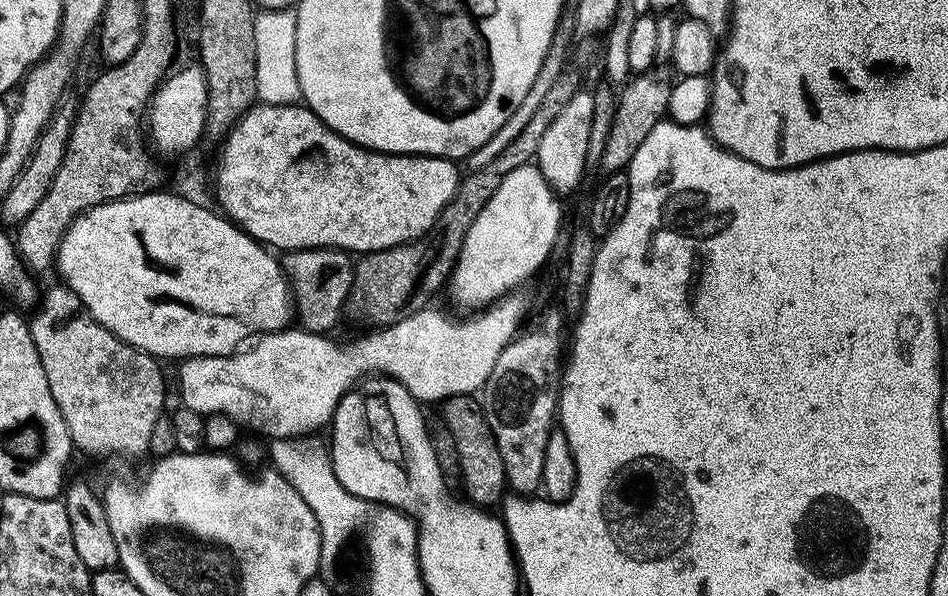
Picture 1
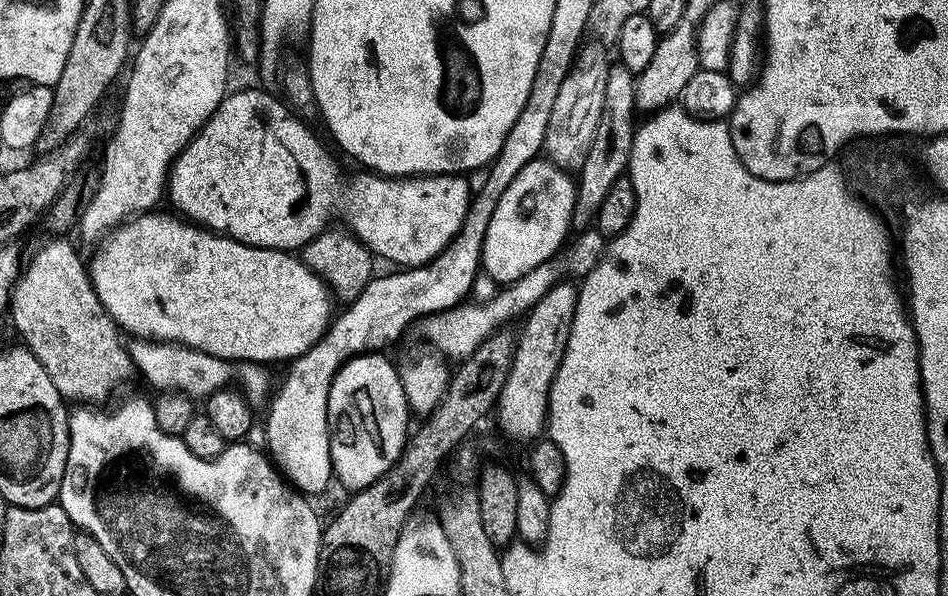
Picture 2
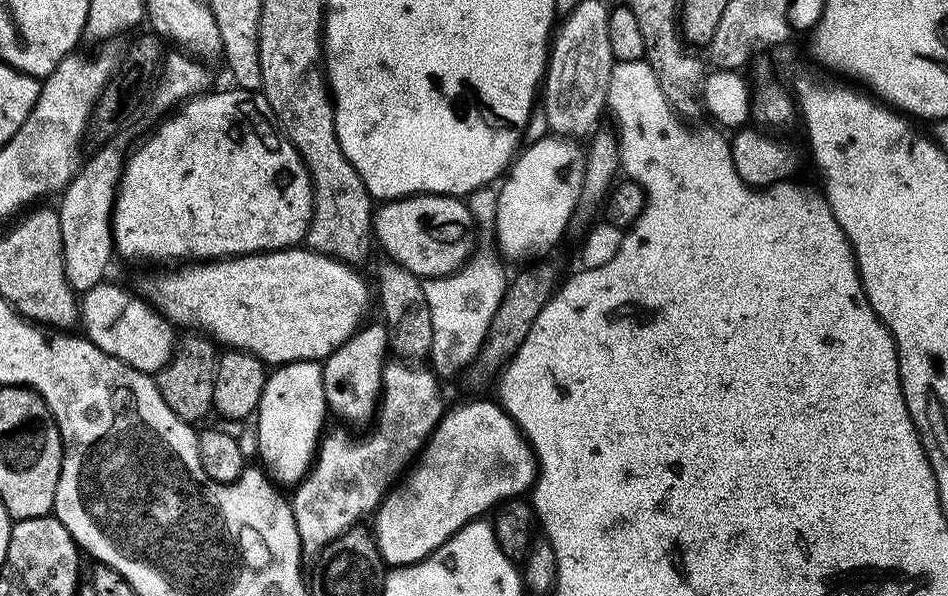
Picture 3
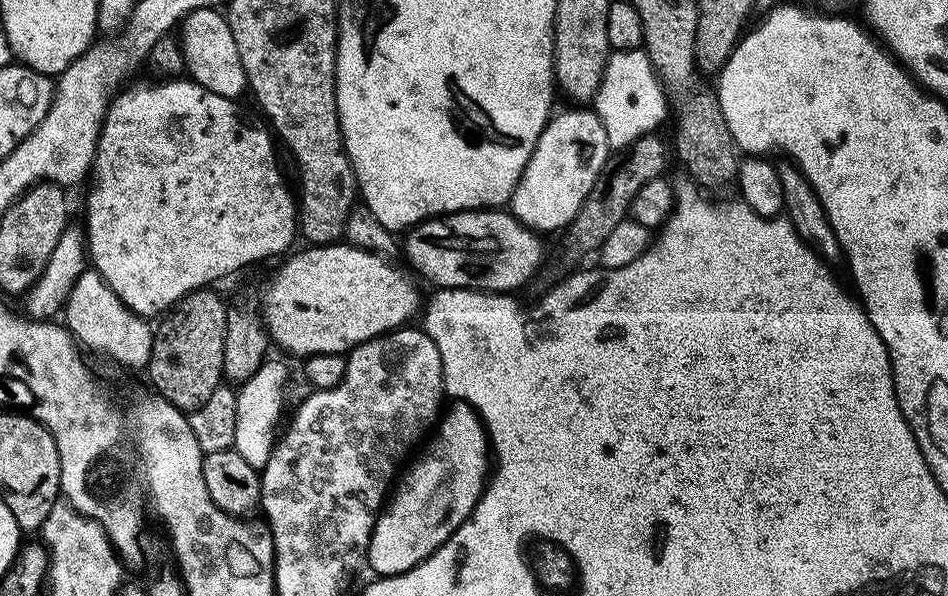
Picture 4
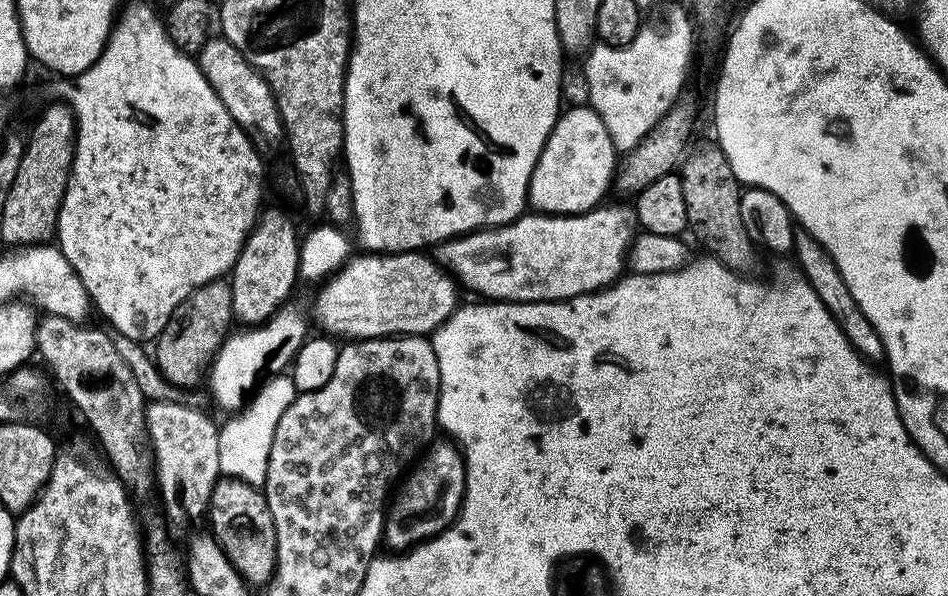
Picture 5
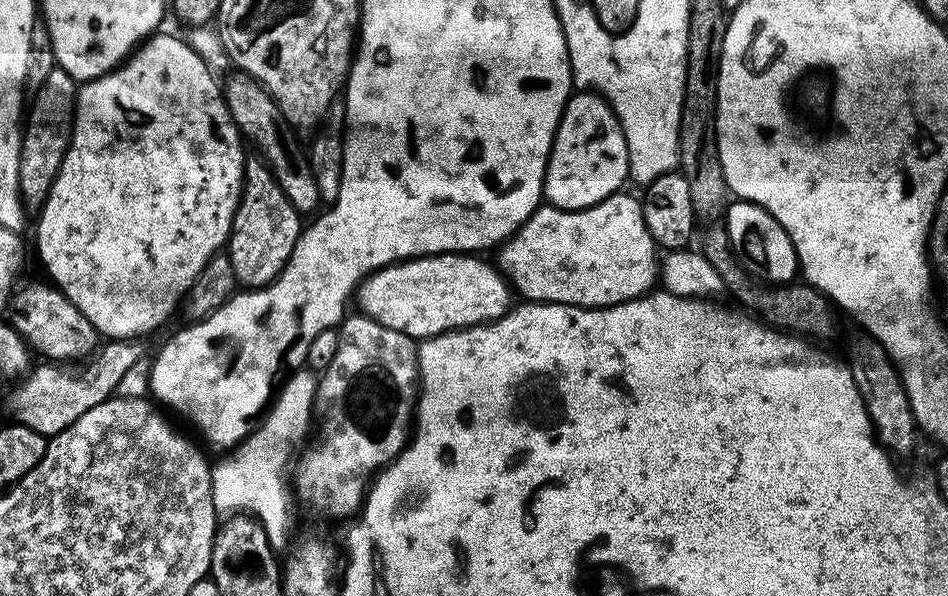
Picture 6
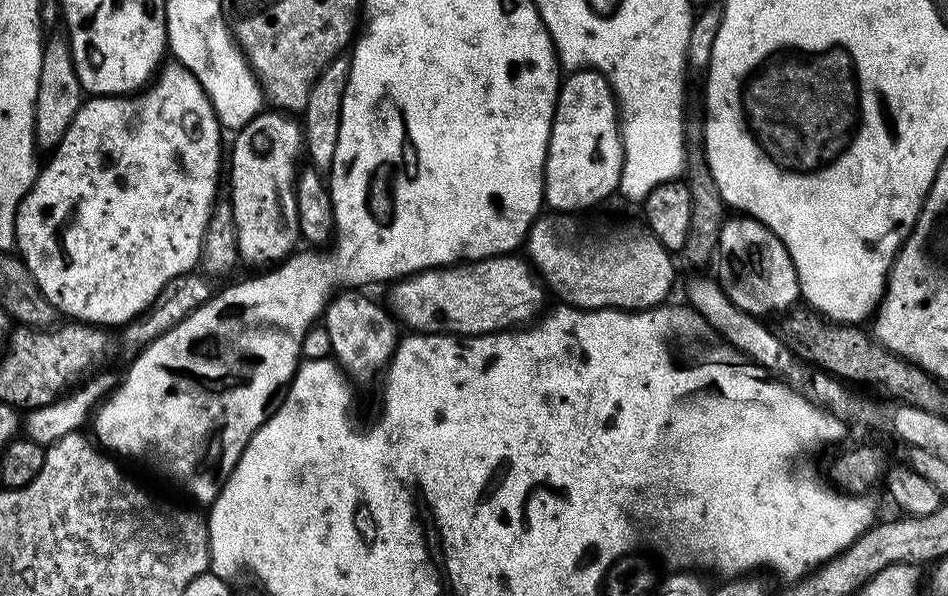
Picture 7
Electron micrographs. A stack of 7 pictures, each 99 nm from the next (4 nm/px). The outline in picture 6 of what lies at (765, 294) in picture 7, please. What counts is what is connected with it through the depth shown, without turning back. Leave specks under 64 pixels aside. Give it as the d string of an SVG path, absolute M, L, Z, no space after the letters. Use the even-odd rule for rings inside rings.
M739 198L731 202L732 205L729 203L723 209L722 223L728 232L733 252L741 261L747 262L748 271L759 277L761 281L772 284L795 281L800 259L796 256L794 242L790 242L790 234L786 234L782 222L778 222L778 218L774 218L774 214L770 214L770 210L766 210L760 204Z

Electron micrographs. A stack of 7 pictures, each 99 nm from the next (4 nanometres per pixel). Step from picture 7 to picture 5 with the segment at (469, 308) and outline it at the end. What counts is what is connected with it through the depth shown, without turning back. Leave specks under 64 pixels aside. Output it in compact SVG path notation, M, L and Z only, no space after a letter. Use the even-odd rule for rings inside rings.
M417 250L415 252L393 252L391 254L360 254L360 255L364 255L364 256L353 255L351 259L341 264L340 267L337 268L336 271L333 272L331 276L327 277L327 279L325 279L323 283L319 285L319 288L321 287L320 293L317 294L316 301L314 301L312 304L312 316L313 317L311 316L311 319L314 321L314 324L315 324L314 319L316 319L316 324L318 327L320 327L317 329L319 329L321 333L327 334L333 338L341 338L340 336L344 336L343 339L345 341L369 340L370 338L378 338L379 336L424 336L425 334L431 334L435 332L436 329L439 328L441 324L445 324L445 322L450 318L450 314L456 311L458 307L458 299L456 300L456 288L458 289L457 281L453 279L453 277L449 275L449 273L445 272L444 269L441 268L440 265L436 263L435 259L433 259L431 255L425 254L423 251L420 251L420 250Z

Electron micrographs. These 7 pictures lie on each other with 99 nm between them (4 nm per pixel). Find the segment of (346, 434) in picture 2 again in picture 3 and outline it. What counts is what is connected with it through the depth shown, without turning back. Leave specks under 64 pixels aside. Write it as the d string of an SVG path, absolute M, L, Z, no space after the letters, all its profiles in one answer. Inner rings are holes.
M383 323L372 324L361 327L354 335L349 338L342 346L335 348L329 356L324 357L322 367L322 386L324 387L324 397L328 403L331 415L334 417L341 416L349 425L364 424L373 419L378 411L380 402L380 394L384 387L384 366L386 363L386 355L389 351L388 329Z

